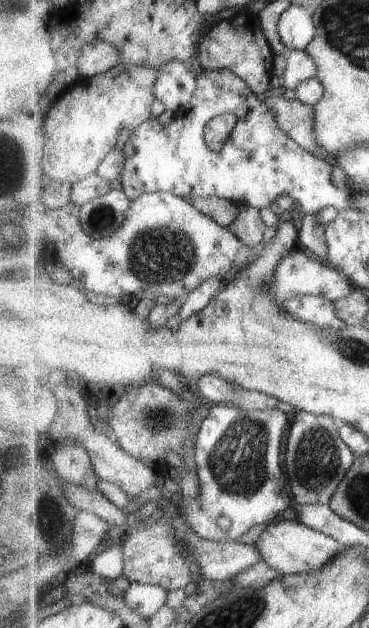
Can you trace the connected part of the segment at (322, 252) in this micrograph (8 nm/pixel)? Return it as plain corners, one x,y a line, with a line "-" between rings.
318,212
305,215
302,228
300,230
299,247
309,252
314,258
328,262
329,247
326,232
328,225
319,224
317,221

